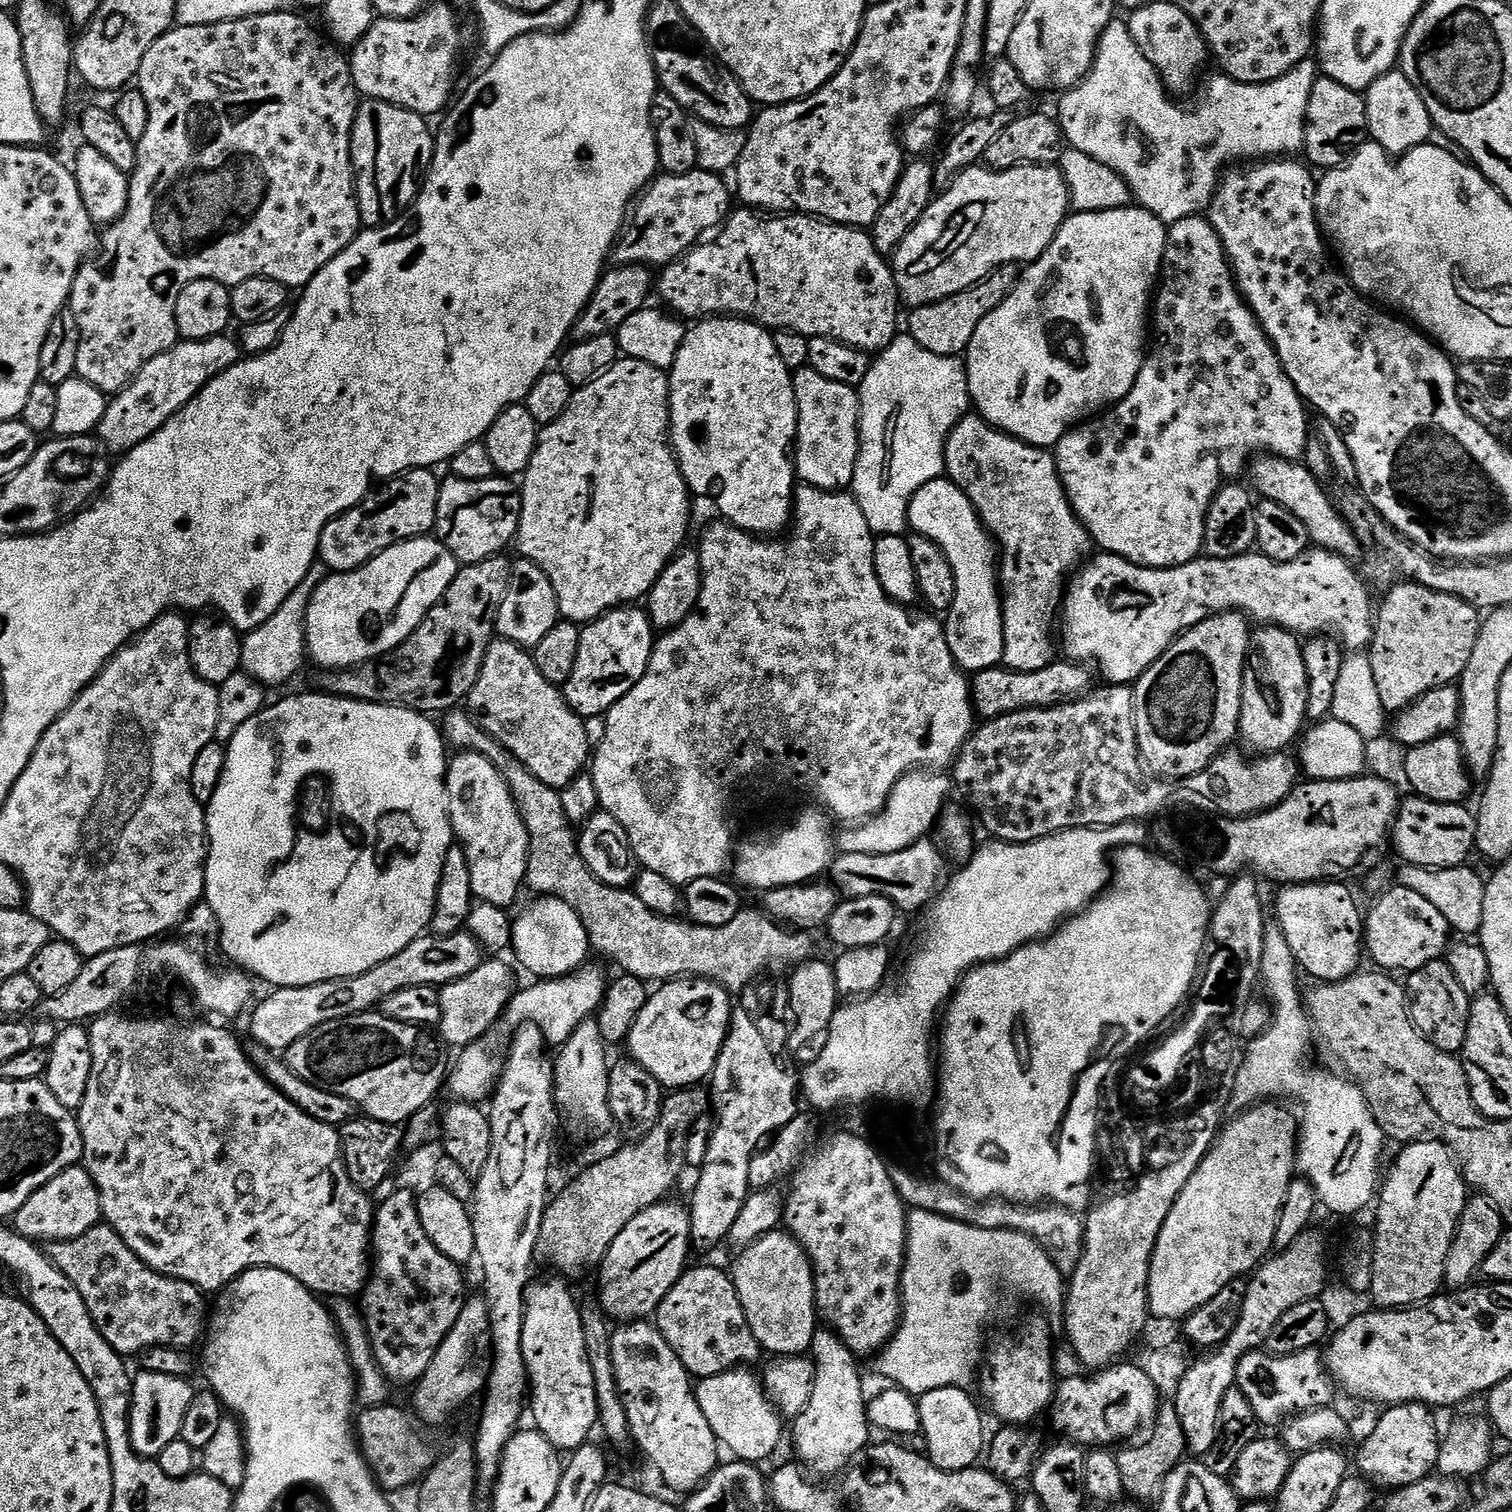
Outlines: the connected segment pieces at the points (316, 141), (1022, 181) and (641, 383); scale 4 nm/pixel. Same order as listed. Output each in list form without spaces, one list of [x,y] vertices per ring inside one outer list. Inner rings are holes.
[[[289,10],[258,14],[206,26],[174,26],[146,50],[138,77],[138,90],[150,106],[150,123],[146,134],[136,146],[136,165],[128,181],[128,205],[119,220],[107,225],[98,240],[98,251],[85,260],[74,278],[72,294],[67,307],[78,326],[78,362],[76,376],[98,386],[106,394],[115,394],[132,383],[141,370],[158,354],[170,350],[181,339],[176,325],[178,294],[195,280],[217,280],[229,286],[246,282],[246,278],[274,278],[290,290],[302,290],[350,242],[360,235],[360,211],[356,201],[356,186],[352,171],[352,127],[356,121],[358,93],[352,77],[349,57],[333,46],[323,35],[319,36],[300,16]]]
[[[1025,164],[1018,168],[1007,168],[1004,172],[997,172],[987,166],[973,166],[965,169],[964,172],[956,173],[955,180],[931,201],[928,208],[922,213],[920,220],[906,233],[904,240],[897,246],[894,255],[891,257],[890,267],[892,276],[896,279],[896,295],[899,303],[901,305],[908,304],[907,307],[909,309],[921,308],[927,304],[950,298],[967,288],[972,288],[978,281],[988,277],[995,268],[1001,268],[1007,264],[1015,264],[1017,266],[1031,264],[1033,260],[1037,260],[1048,249],[1050,242],[1055,238],[1057,230],[1064,224],[1069,212],[1068,187],[1064,182],[1064,175],[1060,173],[1059,167],[1045,166],[1043,164]]]
[[[617,359],[597,380],[579,385],[573,391],[564,413],[554,422],[539,429],[534,458],[530,458],[530,466],[522,474],[524,484],[522,483],[520,493],[520,525],[514,544],[515,547],[520,547],[519,555],[523,559],[537,564],[546,574],[546,578],[550,578],[550,586],[554,586],[554,594],[558,598],[561,617],[574,624],[583,626],[613,608],[632,606],[643,601],[654,582],[658,582],[662,570],[666,570],[666,566],[672,561],[672,557],[685,547],[684,539],[688,536],[688,519],[692,516],[693,501],[670,443],[668,377],[669,373],[665,369],[650,366],[650,362]]]

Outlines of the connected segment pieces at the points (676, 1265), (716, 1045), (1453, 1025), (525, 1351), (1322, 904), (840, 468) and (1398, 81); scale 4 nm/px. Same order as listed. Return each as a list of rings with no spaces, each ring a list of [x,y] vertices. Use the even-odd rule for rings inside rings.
[[[661,1202],[642,1210],[614,1238],[610,1250],[598,1265],[600,1271],[599,1307],[605,1317],[631,1322],[651,1317],[662,1298],[686,1271],[688,1248],[693,1247],[692,1227],[687,1207],[682,1203]]]
[[[695,978],[664,982],[657,988],[660,989],[657,992],[655,989],[649,995],[646,1006],[642,1006],[642,1014],[638,1014],[630,1030],[626,1041],[626,1049],[628,1048],[629,1054],[632,1055],[629,1057],[648,1070],[665,1090],[683,1090],[699,1085],[711,1077],[718,1054],[722,1050],[724,1040],[728,1037],[728,1029],[734,1015],[733,997],[728,989],[721,988],[711,980]]]
[[[1447,959],[1426,962],[1426,966],[1407,973],[1406,995],[1408,1013],[1418,1031],[1427,1040],[1434,1042],[1438,1050],[1459,1053],[1466,1042],[1472,1000],[1466,994],[1466,990],[1458,986],[1458,978],[1454,978],[1454,970],[1450,970]]]
[[[540,1280],[529,1283],[524,1294],[524,1321],[522,1322],[522,1358],[528,1371],[530,1389],[530,1416],[535,1431],[541,1432],[561,1453],[571,1454],[589,1443],[588,1436],[598,1428],[598,1398],[594,1390],[594,1370],[590,1370],[590,1358],[586,1358],[586,1334],[582,1334],[581,1305],[576,1304],[565,1281]]]
[[[1321,882],[1318,884],[1290,884],[1279,889],[1276,896],[1276,920],[1280,923],[1280,932],[1292,951],[1291,959],[1298,965],[1301,973],[1309,972],[1313,981],[1331,984],[1333,980],[1342,980],[1353,976],[1361,967],[1360,955],[1365,955],[1364,916],[1362,908],[1356,905],[1352,892],[1344,882]]]
[[[797,368],[792,374],[798,422],[794,472],[803,483],[827,492],[851,489],[860,453],[860,394],[857,389],[822,378],[818,370]]]
[[[1393,70],[1385,76],[1379,76],[1363,93],[1363,98],[1368,135],[1378,146],[1384,148],[1389,157],[1399,158],[1411,148],[1428,143],[1434,127],[1432,119],[1426,110],[1426,102],[1422,102],[1418,90],[1414,90],[1414,86],[1404,77],[1403,72]]]

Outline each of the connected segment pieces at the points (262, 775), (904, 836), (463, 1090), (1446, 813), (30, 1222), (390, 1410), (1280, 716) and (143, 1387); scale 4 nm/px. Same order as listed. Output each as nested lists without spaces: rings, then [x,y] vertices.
[[[311,690],[305,696],[288,696],[285,700],[280,700],[277,704],[269,703],[257,716],[250,718],[242,730],[234,734],[234,738],[227,741],[226,766],[222,778],[218,782],[218,790],[214,790],[214,798],[206,806],[206,819],[208,822],[208,859],[204,861],[204,900],[214,910],[218,918],[218,941],[220,948],[226,955],[232,959],[231,963],[235,967],[251,974],[257,981],[265,980],[272,984],[273,989],[277,988],[301,988],[310,986],[318,982],[327,980],[337,980],[338,978],[350,978],[358,974],[366,974],[366,970],[374,970],[378,962],[386,962],[386,958],[394,958],[410,942],[417,940],[419,936],[425,935],[429,931],[436,905],[436,891],[440,885],[440,875],[442,874],[442,862],[446,854],[454,846],[454,837],[452,834],[452,823],[448,817],[448,786],[446,777],[450,763],[449,753],[444,753],[446,741],[442,735],[441,729],[431,724],[429,717],[422,712],[416,712],[412,708],[395,708],[392,704],[367,704],[361,700],[347,700],[341,696],[329,696],[319,690]]]
[[[913,770],[895,784],[886,806],[878,815],[845,827],[848,829],[835,837],[835,847],[846,854],[894,854],[898,850],[906,850],[906,846],[925,839],[928,831],[937,827],[940,813],[949,803],[948,795],[953,795],[953,792],[954,785],[949,775]]]
[[[592,962],[585,963],[583,966],[571,972],[569,976],[563,978],[544,978],[539,982],[532,982],[529,988],[521,987],[509,1002],[508,1007],[504,1009],[503,1016],[496,1022],[496,1027],[489,1032],[487,1036],[483,1036],[481,1040],[476,1040],[473,1044],[468,1044],[465,1048],[459,1049],[456,1065],[451,1065],[450,1071],[446,1076],[446,1088],[453,1092],[455,1099],[460,1102],[479,1105],[481,1102],[487,1101],[492,1093],[496,1090],[496,1083],[500,1081],[500,1075],[504,1069],[504,1061],[506,1059],[506,1040],[511,1037],[516,1029],[521,1028],[523,1024],[536,1024],[538,1030],[542,1030],[545,1041],[549,1045],[559,1046],[565,1044],[570,1038],[570,1034],[574,1034],[574,1030],[581,1024],[583,1020],[589,1019],[599,1009],[600,1004],[604,1001],[604,993],[608,991],[610,980],[604,977],[604,972],[600,968],[595,968]]]
[[[1415,794],[1409,797],[1409,800],[1401,799],[1398,815],[1390,829],[1390,844],[1393,849],[1396,847],[1397,854],[1401,856],[1400,860],[1405,864],[1426,868],[1457,868],[1467,865],[1468,855],[1473,855],[1476,847],[1476,818],[1473,809],[1464,808],[1468,806],[1463,803],[1434,802]]]
[[[73,1166],[62,1170],[46,1186],[34,1190],[26,1202],[11,1217],[11,1227],[19,1236],[25,1236],[33,1242],[55,1242],[69,1240],[86,1234],[86,1230],[101,1223],[100,1195],[96,1189],[94,1178],[90,1178],[87,1168]]]
[[[389,1402],[376,1408],[365,1408],[354,1420],[360,1453],[364,1455],[364,1461],[372,1469],[381,1489],[388,1494],[400,1492],[411,1484],[412,1487],[419,1485],[436,1463],[438,1455],[437,1449],[432,1449],[431,1442],[412,1425],[413,1417],[408,1417],[402,1409],[395,1408],[394,1404]]]
[[[1283,626],[1257,627],[1248,641],[1246,668],[1250,675],[1242,686],[1239,739],[1244,739],[1256,754],[1283,753],[1287,744],[1301,735],[1308,715],[1306,662],[1301,641]]]
[[[137,1371],[132,1381],[131,1412],[131,1446],[145,1459],[153,1459],[176,1439],[179,1439],[182,1421],[186,1409],[196,1393],[189,1379],[174,1375],[154,1375],[152,1372]]]

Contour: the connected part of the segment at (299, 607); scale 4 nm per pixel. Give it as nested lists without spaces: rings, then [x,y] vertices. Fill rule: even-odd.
[[[314,563],[310,570],[306,570],[306,578],[290,590],[290,598],[262,622],[262,626],[252,629],[242,640],[242,658],[240,666],[243,672],[254,677],[259,684],[269,689],[292,680],[300,672],[300,667],[306,664],[306,649],[304,646],[304,623],[310,606],[310,598],[314,590],[318,590],[320,583],[330,575],[330,569],[322,563]],[[272,687],[272,688],[271,688]]]

